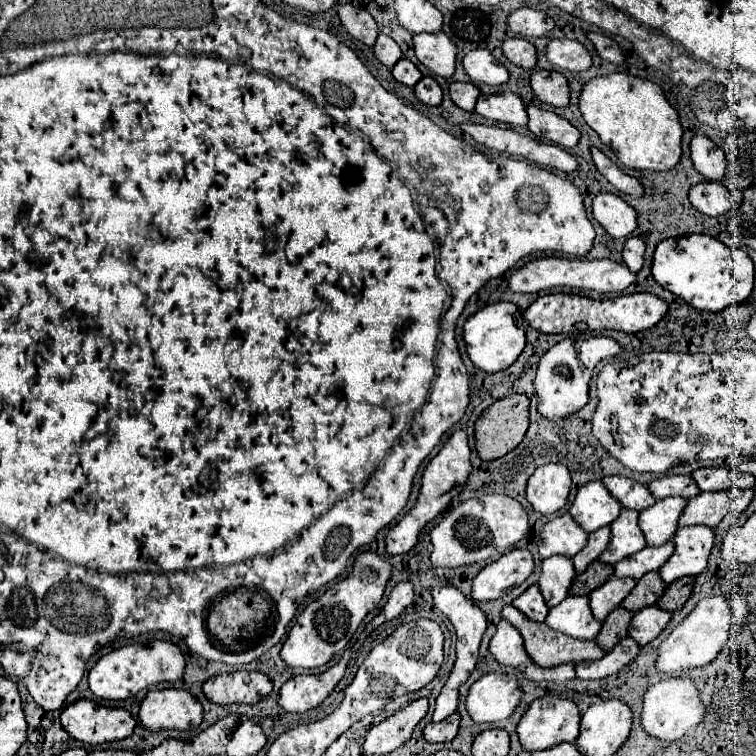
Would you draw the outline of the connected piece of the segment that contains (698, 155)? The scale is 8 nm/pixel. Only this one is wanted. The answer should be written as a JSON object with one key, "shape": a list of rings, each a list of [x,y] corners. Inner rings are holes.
{"shape":[[[695,135],[689,143],[689,149],[695,169],[707,181],[721,181],[725,177],[725,153],[711,139],[705,135]]]}

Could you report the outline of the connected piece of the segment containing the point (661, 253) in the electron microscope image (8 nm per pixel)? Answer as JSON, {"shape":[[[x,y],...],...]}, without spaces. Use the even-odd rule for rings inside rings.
{"shape":[[[709,235],[665,239],[653,253],[653,279],[701,311],[721,311],[745,301],[753,291],[753,261],[741,249],[727,247]],[[673,247],[681,247],[679,251]]]}

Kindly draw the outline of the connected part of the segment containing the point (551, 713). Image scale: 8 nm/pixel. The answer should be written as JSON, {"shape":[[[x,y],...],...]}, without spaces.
{"shape":[[[541,697],[529,705],[527,713],[517,725],[519,743],[527,751],[543,751],[559,743],[573,743],[579,737],[579,719],[581,715],[573,701],[561,699],[561,697]]]}

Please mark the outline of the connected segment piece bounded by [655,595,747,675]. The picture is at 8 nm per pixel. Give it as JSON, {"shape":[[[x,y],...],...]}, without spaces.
{"shape":[[[733,595],[733,611],[725,597],[707,597],[697,603],[697,607],[667,635],[667,639],[659,645],[659,655],[655,667],[659,673],[673,675],[677,671],[697,669],[711,663],[721,647],[727,643],[729,629],[739,629],[747,617],[747,601],[743,595]]]}

